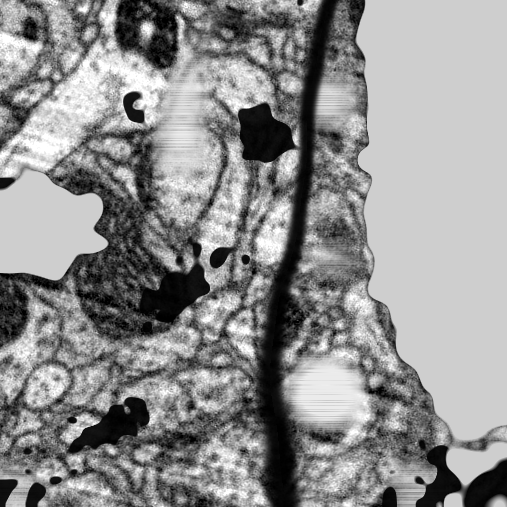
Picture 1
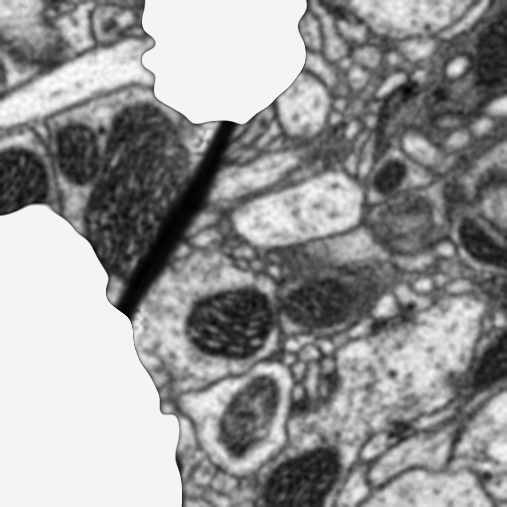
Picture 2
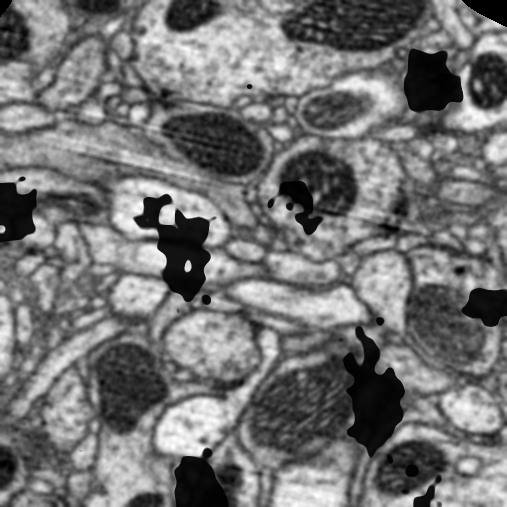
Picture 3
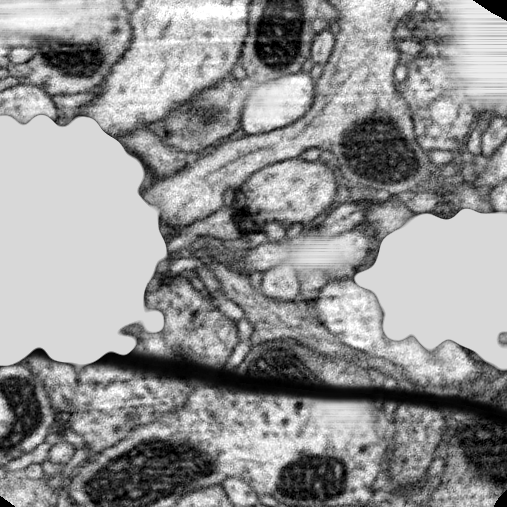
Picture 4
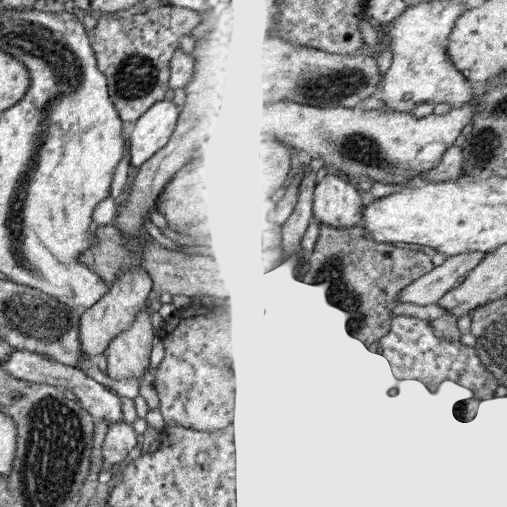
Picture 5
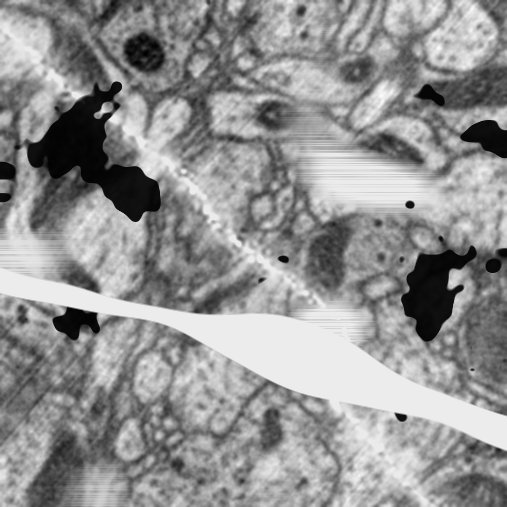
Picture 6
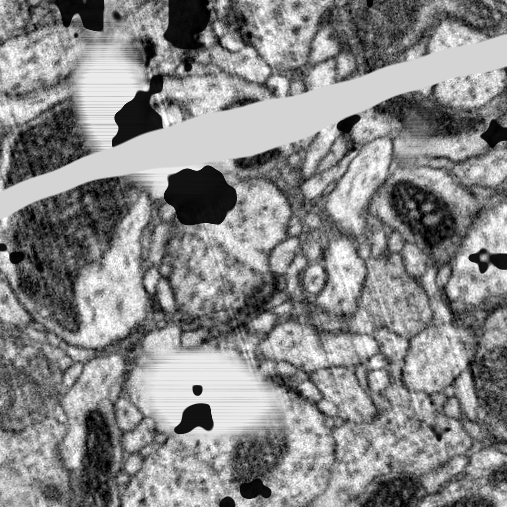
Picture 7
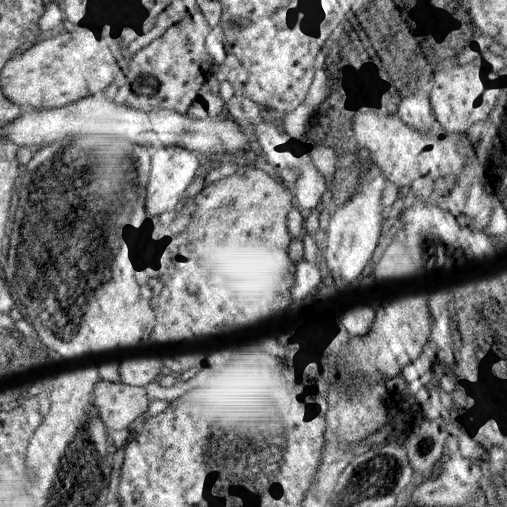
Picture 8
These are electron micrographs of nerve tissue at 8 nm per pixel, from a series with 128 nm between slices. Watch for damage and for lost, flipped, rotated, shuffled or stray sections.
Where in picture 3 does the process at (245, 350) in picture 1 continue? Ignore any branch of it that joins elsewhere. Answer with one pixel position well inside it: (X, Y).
(287, 266)

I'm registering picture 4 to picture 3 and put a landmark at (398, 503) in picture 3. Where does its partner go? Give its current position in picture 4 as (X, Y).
(103, 13)

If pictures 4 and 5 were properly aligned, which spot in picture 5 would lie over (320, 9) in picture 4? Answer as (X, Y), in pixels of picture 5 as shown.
(149, 20)

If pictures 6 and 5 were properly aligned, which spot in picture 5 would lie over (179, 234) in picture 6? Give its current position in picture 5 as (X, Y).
(141, 254)

